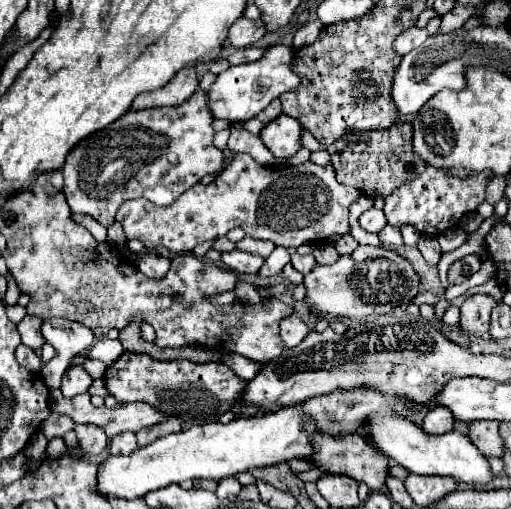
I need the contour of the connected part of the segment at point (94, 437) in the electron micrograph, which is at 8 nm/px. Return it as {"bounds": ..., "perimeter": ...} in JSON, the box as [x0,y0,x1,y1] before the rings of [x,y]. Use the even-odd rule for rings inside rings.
{"bounds":[74,424,107,454],"perimeter":[[[77,424],[74,431],[77,432],[79,438],[79,446],[83,448],[85,454],[101,454],[107,446],[107,436],[103,434],[103,430],[99,430],[99,426],[91,426],[91,424]]]}

